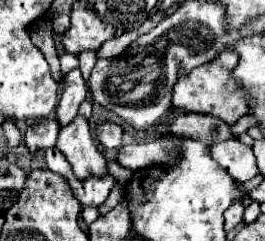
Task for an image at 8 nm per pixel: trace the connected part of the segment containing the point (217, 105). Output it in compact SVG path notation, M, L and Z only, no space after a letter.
M222 51L216 59L192 69L190 73L178 71L178 81L172 87L172 107L188 113L202 113L222 119L228 125L234 125L242 115L248 113L248 99L236 91L236 83L230 79L230 71L236 65L236 53Z

